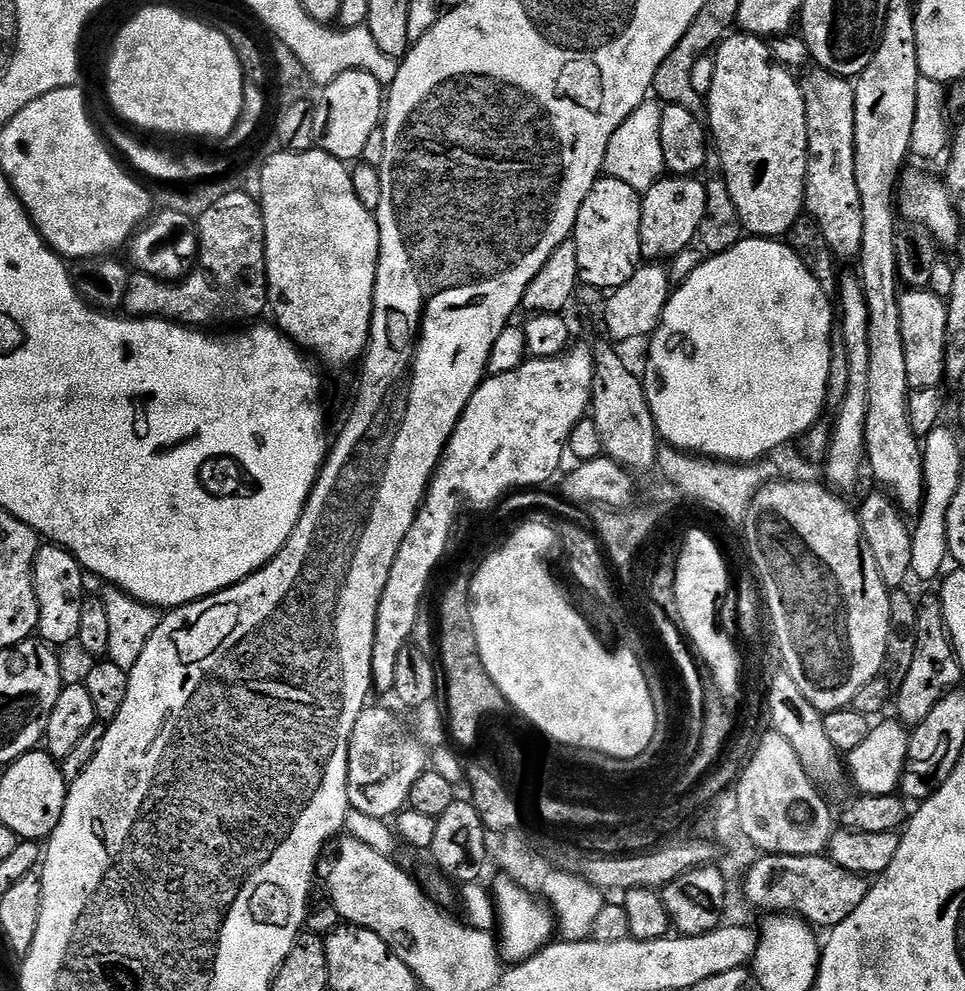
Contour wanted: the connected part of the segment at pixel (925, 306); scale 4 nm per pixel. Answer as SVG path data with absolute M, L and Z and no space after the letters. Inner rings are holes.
M931 290L905 291L900 297L900 317L902 318L902 346L906 350L906 378L909 389L940 388L946 380L944 347L946 346L948 306L945 297L937 296Z

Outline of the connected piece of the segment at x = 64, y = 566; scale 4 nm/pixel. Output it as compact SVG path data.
M51 542L45 543L36 553L36 566L32 571L32 580L36 586L36 597L40 607L39 639L53 646L68 644L80 634L80 611L84 609L84 600L80 596L80 576L82 565L71 552Z

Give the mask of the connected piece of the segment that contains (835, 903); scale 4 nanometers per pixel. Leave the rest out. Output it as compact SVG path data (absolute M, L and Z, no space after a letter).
M764 854L756 860L751 869L743 877L742 896L753 909L761 908L764 914L791 913L801 917L808 924L815 926L817 929L831 930L837 928L866 898L870 887L869 881L865 877L842 870L827 855L818 856L774 856Z

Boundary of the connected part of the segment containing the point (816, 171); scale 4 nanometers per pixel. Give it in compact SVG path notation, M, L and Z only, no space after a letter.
M819 66L801 79L807 118L807 190L804 192L807 215L822 230L833 253L841 261L857 259L862 244L861 195L858 194L856 127L854 126L855 85Z

